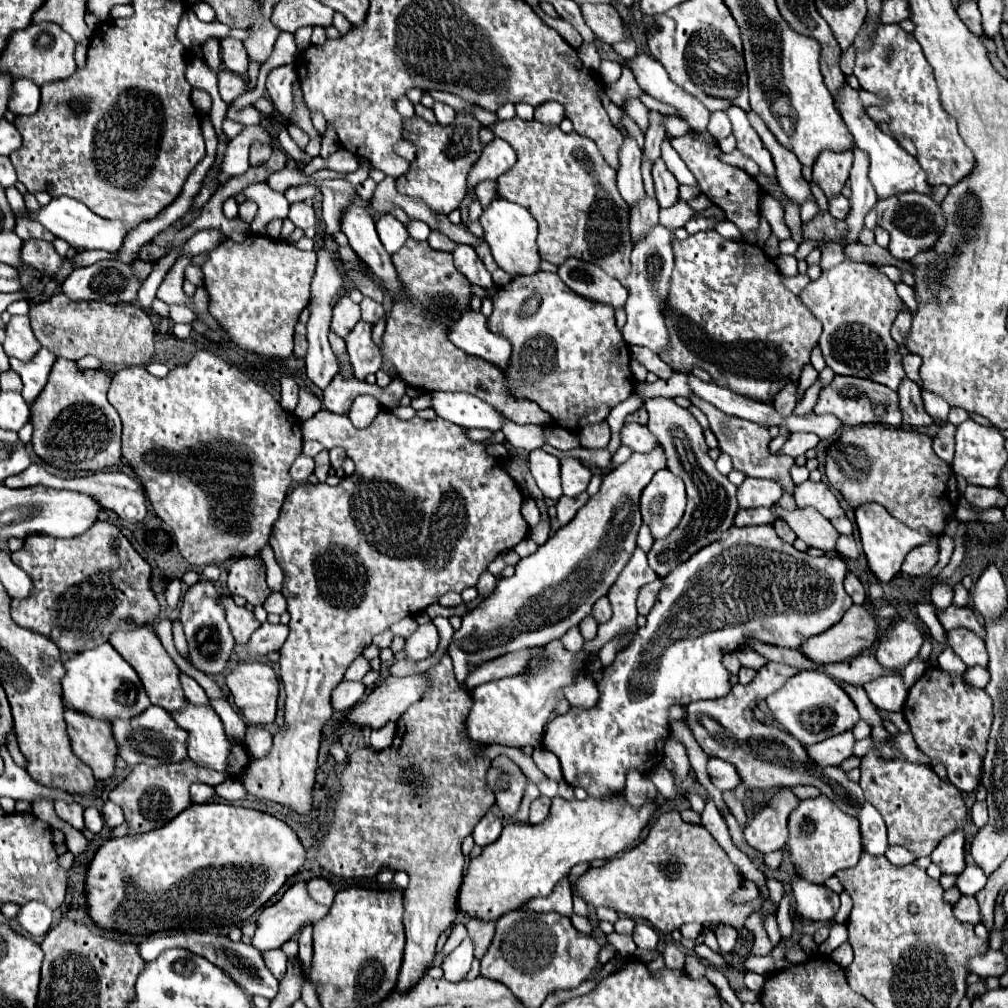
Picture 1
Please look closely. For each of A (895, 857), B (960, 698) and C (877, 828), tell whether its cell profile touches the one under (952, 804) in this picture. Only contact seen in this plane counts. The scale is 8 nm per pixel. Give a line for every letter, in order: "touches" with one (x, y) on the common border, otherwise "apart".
A: touches (906, 848)
B: touches (955, 786)
C: touches (882, 818)

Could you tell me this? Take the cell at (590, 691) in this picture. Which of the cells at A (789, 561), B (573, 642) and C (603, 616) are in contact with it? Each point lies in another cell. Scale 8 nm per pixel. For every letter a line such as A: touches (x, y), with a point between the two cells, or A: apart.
A: touches (594, 705)
B: apart
C: apart

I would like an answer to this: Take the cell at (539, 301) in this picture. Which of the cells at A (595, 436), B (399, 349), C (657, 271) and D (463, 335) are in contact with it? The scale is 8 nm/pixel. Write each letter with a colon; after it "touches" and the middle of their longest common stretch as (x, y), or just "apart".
A: touches (591, 423)
B: touches (527, 398)
C: touches (623, 338)
D: touches (506, 338)

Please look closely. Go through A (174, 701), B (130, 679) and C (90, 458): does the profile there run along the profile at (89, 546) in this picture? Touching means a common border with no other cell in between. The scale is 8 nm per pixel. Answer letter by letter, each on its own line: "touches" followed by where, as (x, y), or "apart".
A: touches (123, 623)
B: touches (89, 648)
C: apart

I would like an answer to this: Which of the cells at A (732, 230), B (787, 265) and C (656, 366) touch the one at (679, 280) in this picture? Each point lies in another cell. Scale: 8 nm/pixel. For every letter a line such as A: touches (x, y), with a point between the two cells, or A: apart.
A: touches (725, 237)
B: touches (778, 269)
C: touches (665, 362)

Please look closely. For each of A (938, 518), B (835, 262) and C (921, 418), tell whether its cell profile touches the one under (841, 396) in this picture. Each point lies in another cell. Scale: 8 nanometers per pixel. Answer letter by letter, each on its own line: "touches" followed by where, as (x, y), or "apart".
A: touches (873, 423)
B: touches (869, 379)
C: touches (900, 408)

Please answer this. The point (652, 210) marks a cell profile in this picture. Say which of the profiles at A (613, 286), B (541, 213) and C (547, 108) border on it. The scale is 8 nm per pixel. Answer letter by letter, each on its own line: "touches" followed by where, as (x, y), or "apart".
A: apart
B: touches (629, 219)
C: apart

